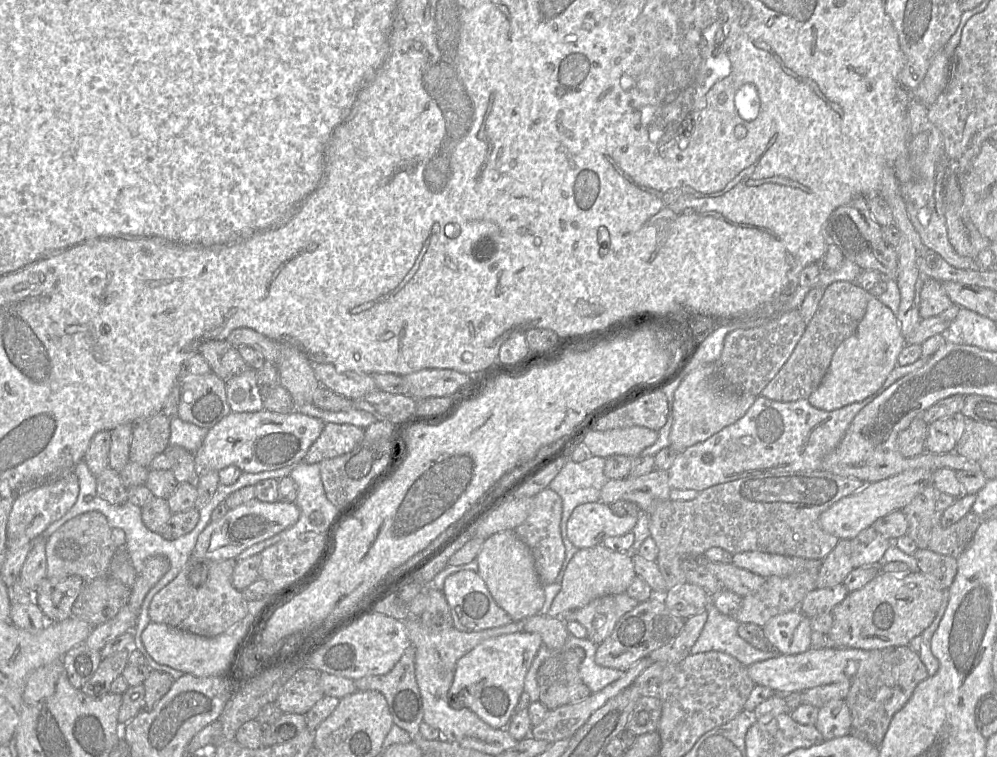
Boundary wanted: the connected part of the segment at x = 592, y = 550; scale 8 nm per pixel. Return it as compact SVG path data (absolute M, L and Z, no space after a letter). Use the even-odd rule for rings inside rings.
M601 544L578 549L566 567L561 588L547 615L561 618L566 612L582 608L596 598L625 593L635 577L633 562L628 553L614 552Z

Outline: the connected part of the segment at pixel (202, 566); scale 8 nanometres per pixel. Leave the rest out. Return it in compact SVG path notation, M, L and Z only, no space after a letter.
M192 558L168 585L153 597L148 613L151 622L167 624L204 637L225 632L248 614L248 601L232 584L237 559L213 561Z

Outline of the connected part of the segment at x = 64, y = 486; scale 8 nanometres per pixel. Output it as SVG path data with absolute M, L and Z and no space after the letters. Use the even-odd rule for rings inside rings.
M72 472L58 480L25 491L16 496L8 517L7 541L28 538L35 540L55 521L62 518L75 504L79 493L79 481Z

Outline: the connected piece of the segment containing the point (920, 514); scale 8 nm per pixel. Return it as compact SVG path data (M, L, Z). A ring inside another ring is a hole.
M927 485L908 505L901 509L908 521L906 534L914 540L919 549L927 549L944 556L958 558L968 547L981 523L980 516L969 512L949 527L941 525L942 514L956 502L956 499L932 485Z

